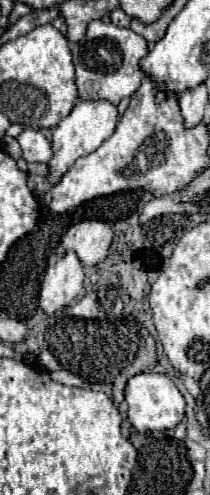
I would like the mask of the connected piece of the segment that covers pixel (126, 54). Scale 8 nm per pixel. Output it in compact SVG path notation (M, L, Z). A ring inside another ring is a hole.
M91 20L85 38L71 44L71 54L79 100L85 102L109 100L113 106L117 106L121 98L131 96L145 78L145 74L139 70L139 60L147 54L147 42L131 28L117 28L105 20Z

